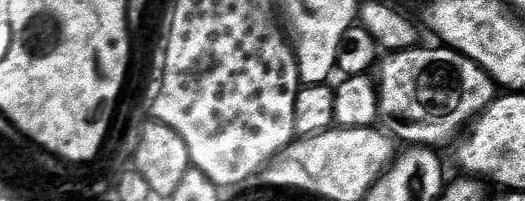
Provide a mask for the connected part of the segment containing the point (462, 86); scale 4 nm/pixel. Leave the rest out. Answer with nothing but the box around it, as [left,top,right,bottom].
[379,47,499,142]

